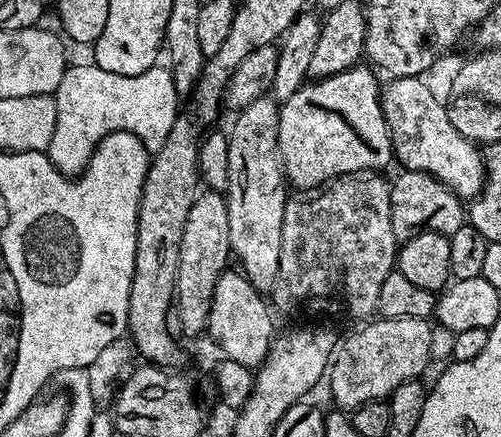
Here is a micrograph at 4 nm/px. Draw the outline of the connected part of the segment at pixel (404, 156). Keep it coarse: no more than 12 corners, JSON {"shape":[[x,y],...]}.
{"shape":[[393,77],[380,106],[405,170],[479,197],[484,154],[419,77]]}

